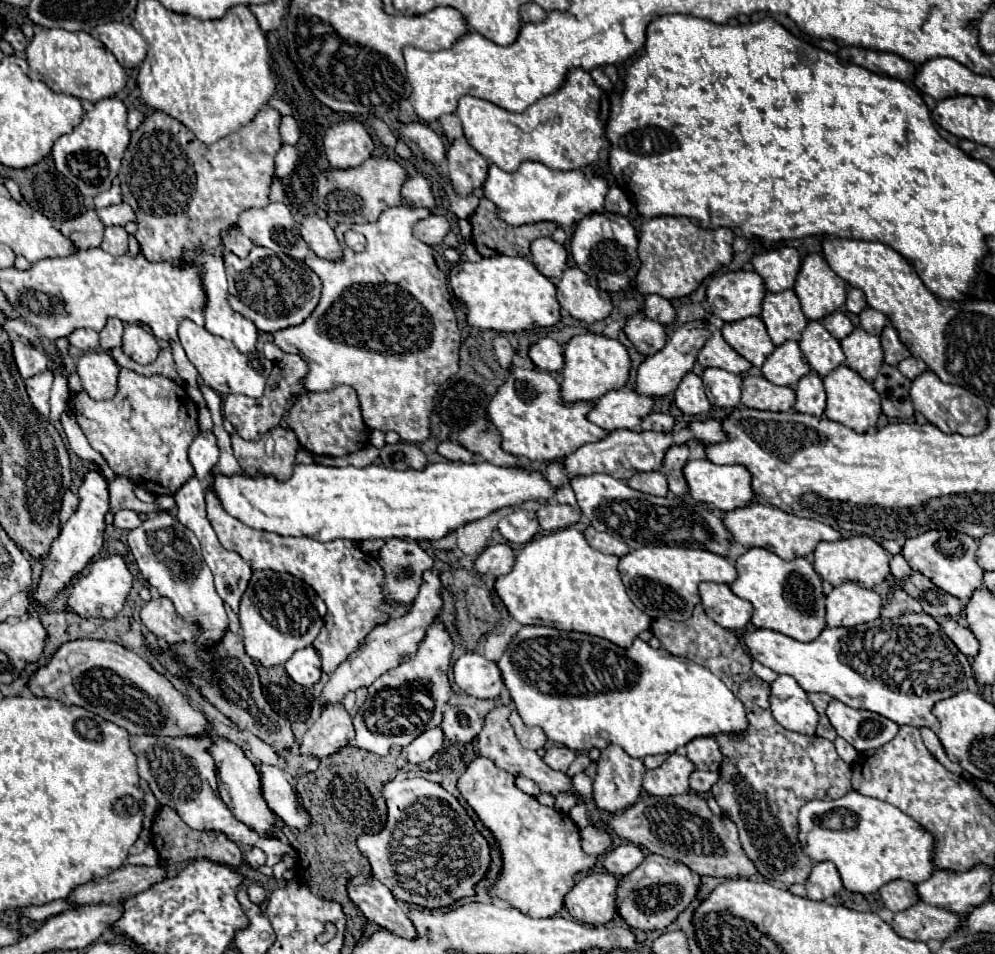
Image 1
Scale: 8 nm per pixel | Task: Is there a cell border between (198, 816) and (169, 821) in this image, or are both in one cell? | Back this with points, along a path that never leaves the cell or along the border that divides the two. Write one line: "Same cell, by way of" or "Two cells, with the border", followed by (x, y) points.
Two cells, with the border (161, 806), (174, 809), (180, 816), (180, 819), (190, 829), (201, 832), (217, 831), (223, 833), (230, 841)

